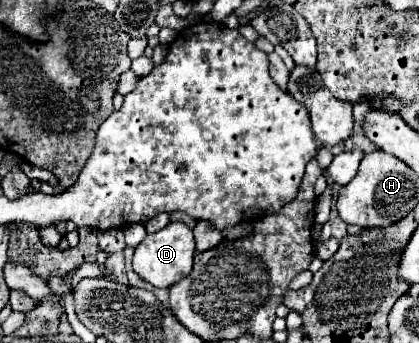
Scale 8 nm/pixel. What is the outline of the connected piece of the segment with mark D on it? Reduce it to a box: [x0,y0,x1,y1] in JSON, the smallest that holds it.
[132,222,194,288]

